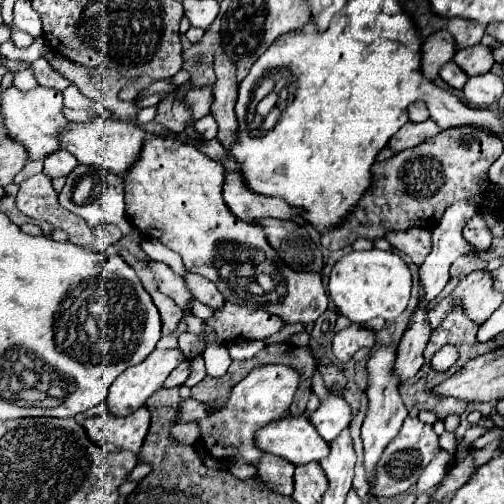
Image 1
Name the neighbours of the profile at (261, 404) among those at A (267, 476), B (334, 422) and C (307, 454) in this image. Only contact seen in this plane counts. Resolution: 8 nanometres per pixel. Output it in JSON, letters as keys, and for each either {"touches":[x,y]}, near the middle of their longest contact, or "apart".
{"A":{"touches":[257,459]},"B":"apart","C":{"touches":[261,427]}}

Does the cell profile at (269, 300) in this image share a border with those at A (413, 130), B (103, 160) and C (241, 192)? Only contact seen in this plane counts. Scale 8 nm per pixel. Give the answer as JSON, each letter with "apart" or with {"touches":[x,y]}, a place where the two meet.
{"A":"apart","B":{"touches":[136,158]},"C":{"touches":[228,207]}}

